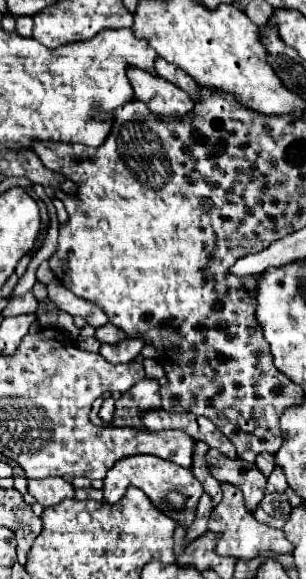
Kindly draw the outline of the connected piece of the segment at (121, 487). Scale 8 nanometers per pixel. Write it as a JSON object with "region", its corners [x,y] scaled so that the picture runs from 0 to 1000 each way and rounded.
{"region":[[[438,786],[386,796],[340,827],[340,865],[346,869],[386,869],[399,862],[399,851],[412,851],[418,841],[464,845],[510,879],[523,879],[536,889],[569,896],[575,903],[614,910],[634,900],[641,872],[660,858],[660,838],[647,827],[634,827],[627,813],[608,807],[582,807],[575,800],[490,789],[490,786]]]}

